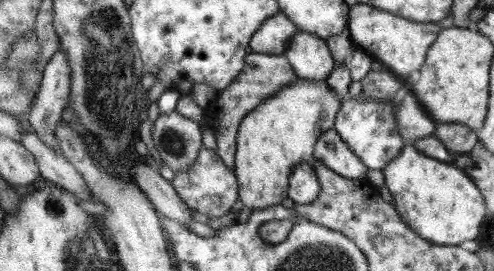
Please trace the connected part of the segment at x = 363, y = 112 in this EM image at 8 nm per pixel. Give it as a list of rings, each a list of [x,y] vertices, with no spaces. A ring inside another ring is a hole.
[[[360,93],[355,97],[344,99],[337,111],[336,121],[333,123],[334,131],[341,136],[341,139],[348,144],[350,151],[358,156],[368,169],[381,171],[404,149],[405,142],[395,118],[396,101],[397,99],[373,99],[372,96]]]

